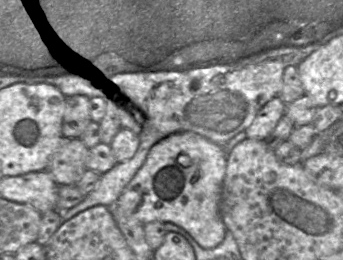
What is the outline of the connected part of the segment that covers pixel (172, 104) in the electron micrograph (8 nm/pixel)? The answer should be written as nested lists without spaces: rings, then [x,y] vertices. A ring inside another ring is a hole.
[[[312,43],[307,44],[303,46],[293,46],[293,45],[285,45],[280,46],[274,49],[270,49],[243,59],[240,59],[238,61],[230,62],[230,63],[211,63],[211,64],[204,64],[199,66],[190,67],[187,69],[175,69],[175,70],[159,70],[159,71],[137,71],[137,70],[129,70],[125,72],[96,72],[93,74],[66,74],[58,77],[52,77],[52,78],[32,78],[32,80],[25,80],[25,81],[36,81],[36,85],[38,84],[46,84],[54,87],[57,89],[65,98],[72,97],[72,96],[85,96],[87,98],[99,98],[99,99],[110,99],[112,97],[113,90],[122,83],[125,82],[133,82],[136,83],[140,89],[142,90],[142,93],[145,96],[146,102],[148,104],[148,117],[146,118],[146,121],[144,123],[144,126],[139,133],[140,138],[140,144],[139,147],[135,153],[135,155],[124,162],[117,162],[116,165],[114,165],[113,168],[111,168],[109,171],[105,172],[104,174],[101,174],[99,182],[97,186],[85,196],[85,199],[80,202],[79,204],[75,205],[72,208],[69,208],[66,211],[59,211],[60,215],[62,217],[62,223],[65,221],[71,219],[78,213],[94,207],[96,205],[103,205],[103,206],[111,206],[113,205],[120,195],[122,194],[124,188],[128,185],[128,183],[132,180],[132,178],[135,176],[135,174],[138,172],[138,170],[142,167],[144,164],[147,155],[153,145],[155,145],[157,142],[159,142],[161,139],[165,138],[166,136],[176,133],[176,132],[184,132],[184,131],[192,131],[195,133],[198,133],[202,135],[203,137],[209,139],[210,141],[217,143],[219,145],[225,145],[227,142],[229,142],[235,135],[237,135],[240,132],[245,131],[253,122],[254,118],[256,117],[257,113],[261,110],[261,108],[272,98],[275,96],[279,96],[282,87],[283,87],[283,75],[284,71],[289,66],[298,66],[307,56],[309,56],[313,51],[318,49],[318,43]]]

